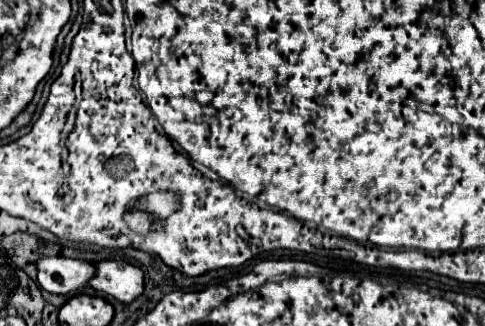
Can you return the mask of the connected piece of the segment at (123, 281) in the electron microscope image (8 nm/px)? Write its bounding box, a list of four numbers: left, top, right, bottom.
[88,259,144,303]

